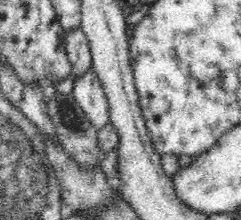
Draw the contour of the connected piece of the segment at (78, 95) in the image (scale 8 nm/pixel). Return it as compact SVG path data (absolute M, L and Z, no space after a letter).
M92 66L74 78L71 96L95 128L103 128L110 121L108 100Z

